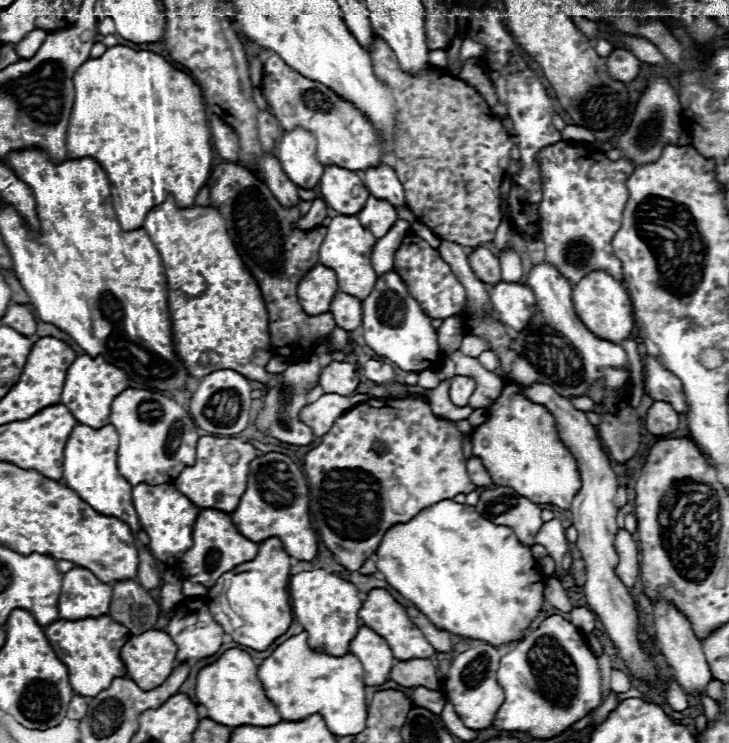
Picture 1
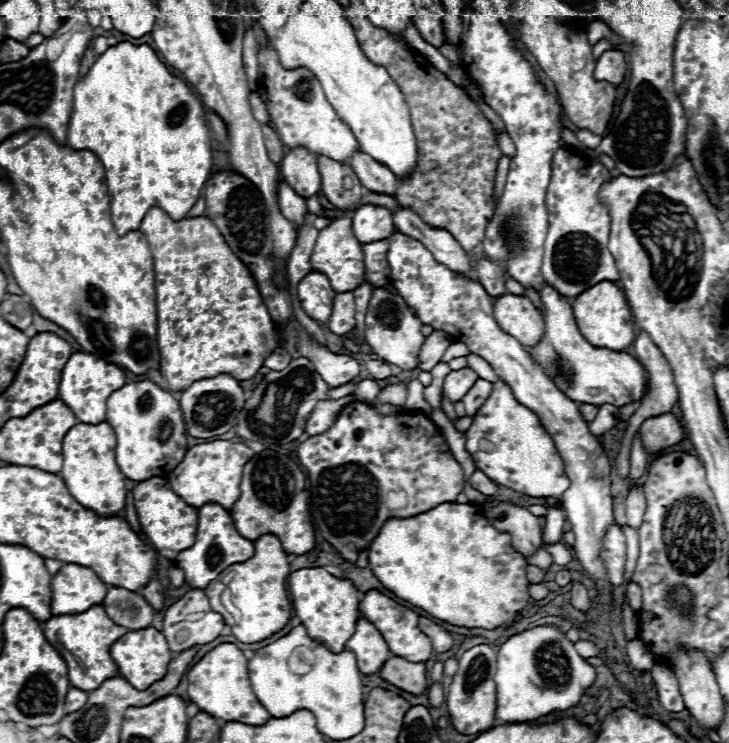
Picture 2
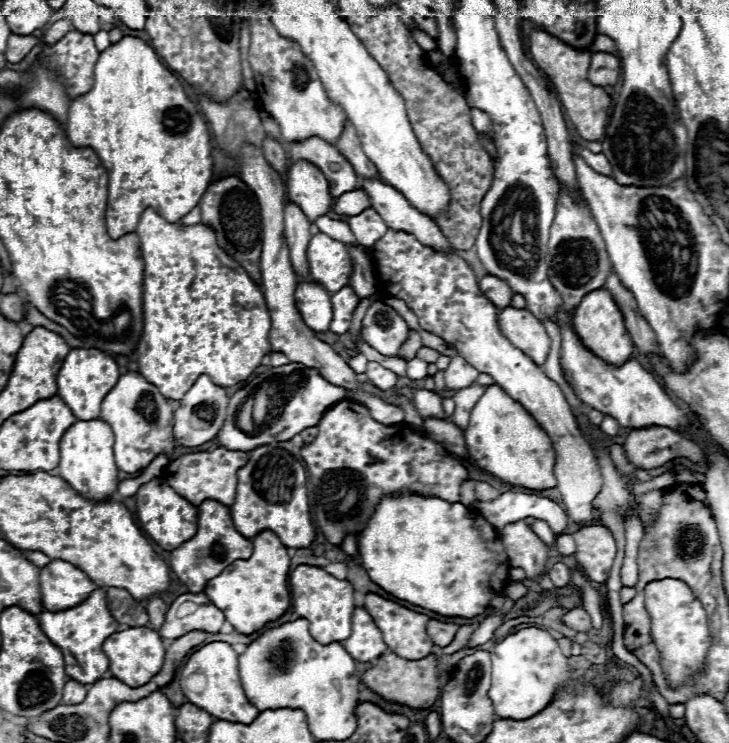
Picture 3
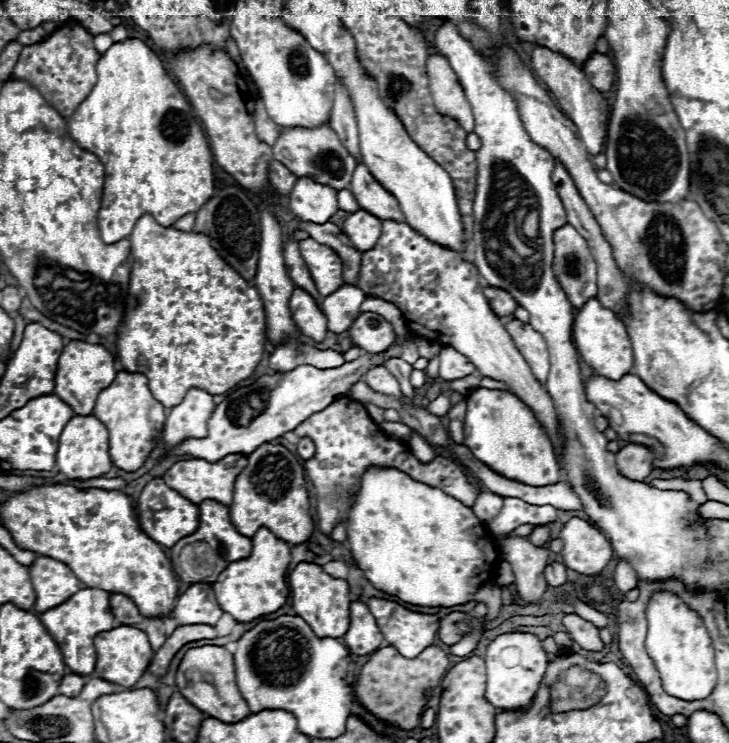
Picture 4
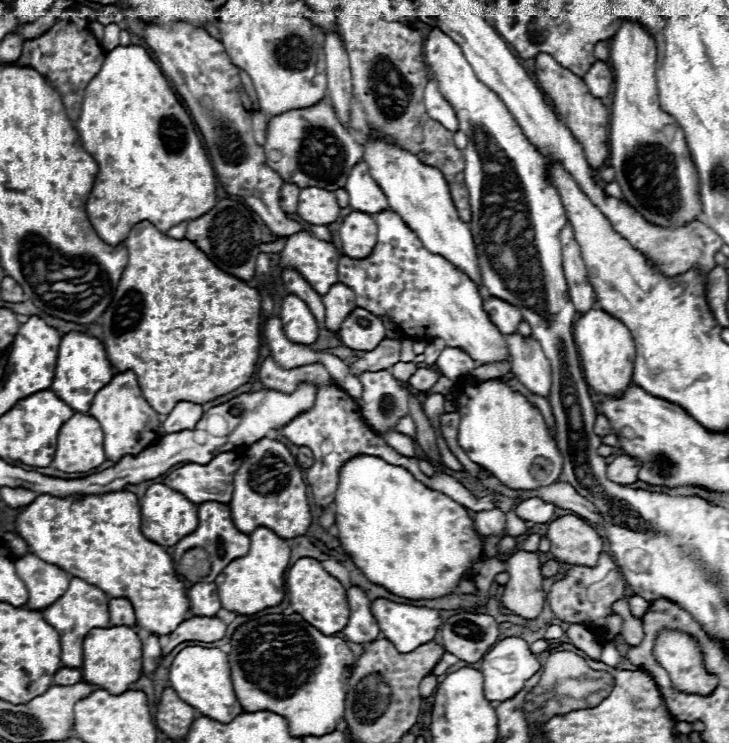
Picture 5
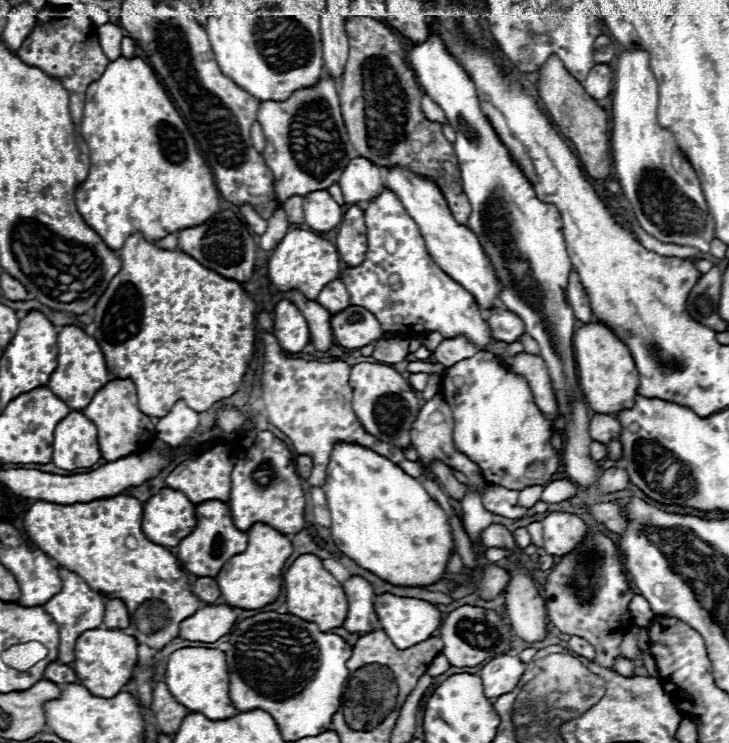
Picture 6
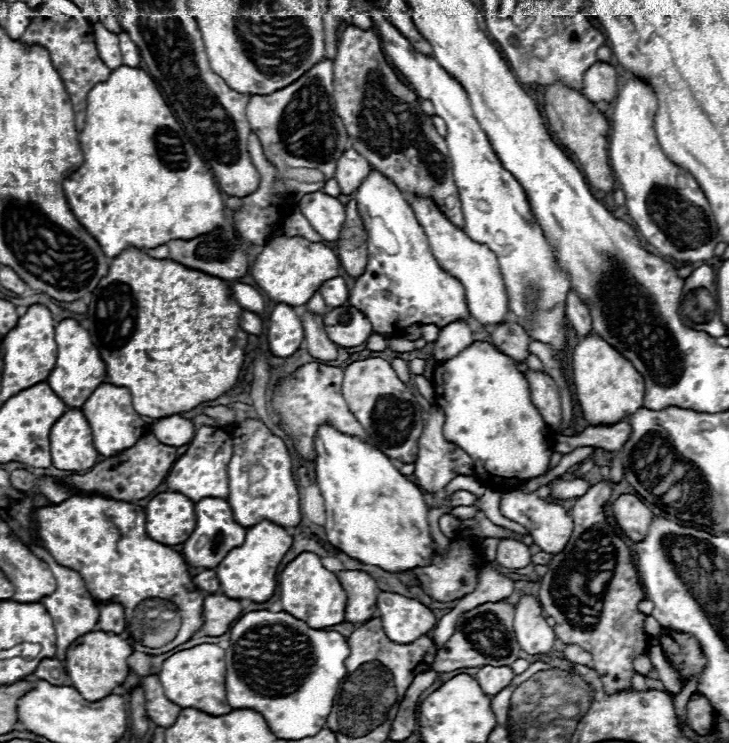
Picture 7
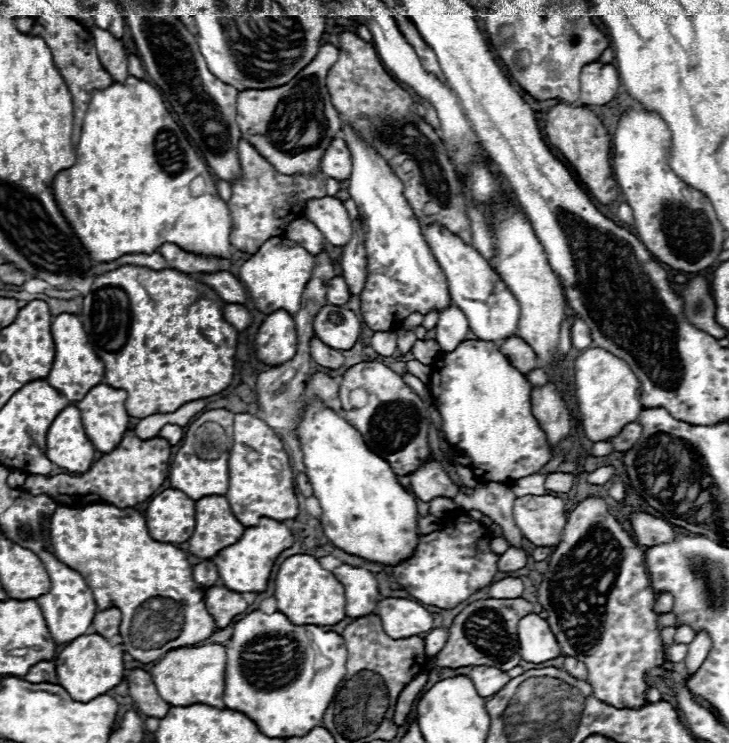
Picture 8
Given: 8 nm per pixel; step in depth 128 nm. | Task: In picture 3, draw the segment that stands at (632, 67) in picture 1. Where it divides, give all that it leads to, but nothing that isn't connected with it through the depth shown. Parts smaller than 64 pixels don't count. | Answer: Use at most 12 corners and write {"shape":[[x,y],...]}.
{"shape":[[592,52],[588,80],[614,86],[620,60],[608,52]]}

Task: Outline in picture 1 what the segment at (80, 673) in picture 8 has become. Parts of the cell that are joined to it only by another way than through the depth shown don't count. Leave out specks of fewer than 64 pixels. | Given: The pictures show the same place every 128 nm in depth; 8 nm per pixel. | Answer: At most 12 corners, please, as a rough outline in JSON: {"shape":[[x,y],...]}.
{"shape":[[166,632],[130,636],[120,650],[126,676],[152,690],[174,670]]}

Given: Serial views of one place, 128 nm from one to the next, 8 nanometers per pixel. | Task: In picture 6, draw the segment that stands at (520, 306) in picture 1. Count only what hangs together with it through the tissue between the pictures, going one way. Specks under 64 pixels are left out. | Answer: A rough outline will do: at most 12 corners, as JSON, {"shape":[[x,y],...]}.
{"shape":[[516,354],[512,370],[526,378],[542,414],[558,414],[546,364]]}

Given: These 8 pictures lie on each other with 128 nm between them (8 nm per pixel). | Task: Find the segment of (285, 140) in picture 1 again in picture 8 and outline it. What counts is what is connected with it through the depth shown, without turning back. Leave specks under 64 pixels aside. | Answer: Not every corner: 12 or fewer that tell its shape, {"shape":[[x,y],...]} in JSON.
{"shape":[[310,200],[306,216],[332,246],[350,242],[342,200]]}

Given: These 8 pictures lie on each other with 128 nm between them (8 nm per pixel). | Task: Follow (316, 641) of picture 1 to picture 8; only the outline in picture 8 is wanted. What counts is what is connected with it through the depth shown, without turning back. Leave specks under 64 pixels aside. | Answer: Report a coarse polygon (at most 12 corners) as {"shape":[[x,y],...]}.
{"shape":[[314,556],[286,558],[274,580],[278,610],[294,624],[332,626],[344,586]]}

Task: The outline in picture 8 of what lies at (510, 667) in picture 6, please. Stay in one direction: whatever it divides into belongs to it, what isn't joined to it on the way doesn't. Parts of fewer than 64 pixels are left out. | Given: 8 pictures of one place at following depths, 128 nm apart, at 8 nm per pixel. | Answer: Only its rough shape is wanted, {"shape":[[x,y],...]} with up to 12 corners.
{"shape":[[472,666],[468,678],[482,698],[510,680],[494,666]]}

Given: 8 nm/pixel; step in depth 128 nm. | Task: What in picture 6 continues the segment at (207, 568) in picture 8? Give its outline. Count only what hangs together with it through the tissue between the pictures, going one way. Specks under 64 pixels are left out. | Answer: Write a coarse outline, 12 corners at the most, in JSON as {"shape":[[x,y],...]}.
{"shape":[[198,578],[192,592],[204,602],[220,598],[216,578]]}

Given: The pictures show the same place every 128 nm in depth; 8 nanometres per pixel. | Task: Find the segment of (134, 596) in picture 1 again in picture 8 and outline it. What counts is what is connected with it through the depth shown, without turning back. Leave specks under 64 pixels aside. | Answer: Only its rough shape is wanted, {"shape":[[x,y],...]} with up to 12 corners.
{"shape":[[118,608],[96,612],[90,632],[104,638],[118,634]]}

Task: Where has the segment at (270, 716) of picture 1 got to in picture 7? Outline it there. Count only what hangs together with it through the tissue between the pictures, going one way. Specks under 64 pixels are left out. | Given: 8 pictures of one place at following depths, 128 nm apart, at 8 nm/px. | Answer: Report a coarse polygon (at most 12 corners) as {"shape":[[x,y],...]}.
{"shape":[[218,644],[162,662],[170,702],[228,714],[226,662]]}

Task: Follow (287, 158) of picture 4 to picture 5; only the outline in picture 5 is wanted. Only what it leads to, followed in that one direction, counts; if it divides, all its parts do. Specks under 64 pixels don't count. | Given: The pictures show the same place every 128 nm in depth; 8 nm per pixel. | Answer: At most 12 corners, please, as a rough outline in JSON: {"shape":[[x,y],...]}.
{"shape":[[330,100],[270,116],[266,164],[344,188],[364,146]]}

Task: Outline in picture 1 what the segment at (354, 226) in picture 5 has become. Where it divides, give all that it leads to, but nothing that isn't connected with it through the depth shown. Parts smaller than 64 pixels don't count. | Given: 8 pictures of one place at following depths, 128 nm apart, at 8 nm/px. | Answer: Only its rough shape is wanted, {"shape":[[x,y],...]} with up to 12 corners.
{"shape":[[374,196],[356,216],[382,238],[398,220],[390,202]]}

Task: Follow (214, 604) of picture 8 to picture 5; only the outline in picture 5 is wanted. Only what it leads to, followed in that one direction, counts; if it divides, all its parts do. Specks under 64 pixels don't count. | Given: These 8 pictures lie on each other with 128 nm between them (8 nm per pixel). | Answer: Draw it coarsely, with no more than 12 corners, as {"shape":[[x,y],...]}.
{"shape":[[188,618],[162,650],[168,654],[186,640],[216,642],[226,624],[214,618]]}

